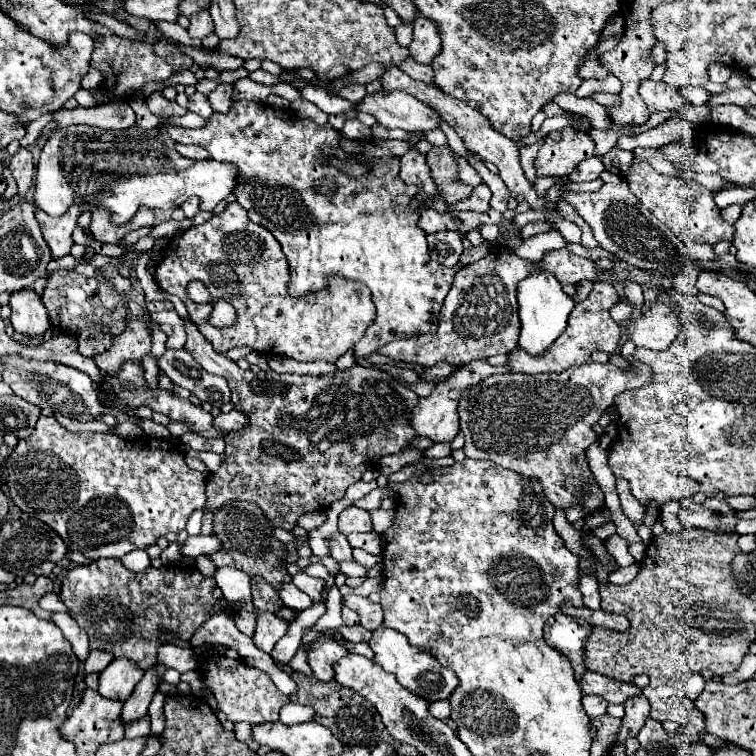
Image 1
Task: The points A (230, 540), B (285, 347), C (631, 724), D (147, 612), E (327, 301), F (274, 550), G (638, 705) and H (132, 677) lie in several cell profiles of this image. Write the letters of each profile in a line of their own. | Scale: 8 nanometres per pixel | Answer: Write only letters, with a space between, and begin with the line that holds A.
A F
B E
C G
D
H

